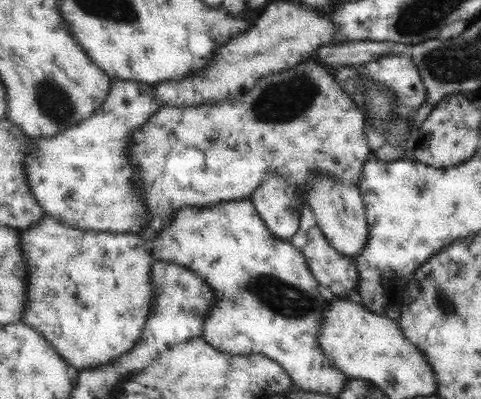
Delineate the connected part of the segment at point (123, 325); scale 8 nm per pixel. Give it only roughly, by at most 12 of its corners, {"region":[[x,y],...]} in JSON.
{"region":[[22,229],[26,325],[78,371],[155,300],[138,234]]}

